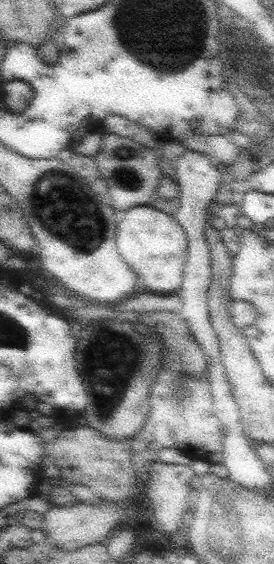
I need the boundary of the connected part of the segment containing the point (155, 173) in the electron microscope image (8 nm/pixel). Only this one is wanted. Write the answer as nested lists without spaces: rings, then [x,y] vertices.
[[[103,134],[103,144],[101,144],[101,150],[95,154],[95,158],[97,158],[97,170],[101,172],[101,178],[107,182],[111,202],[113,202],[111,206],[115,210],[127,212],[135,206],[151,206],[151,208],[163,210],[169,216],[173,216],[179,210],[177,200],[167,200],[157,194],[159,180],[163,178],[161,168],[159,168],[159,162],[161,162],[159,150],[145,148],[145,146],[133,142],[131,138]]]

